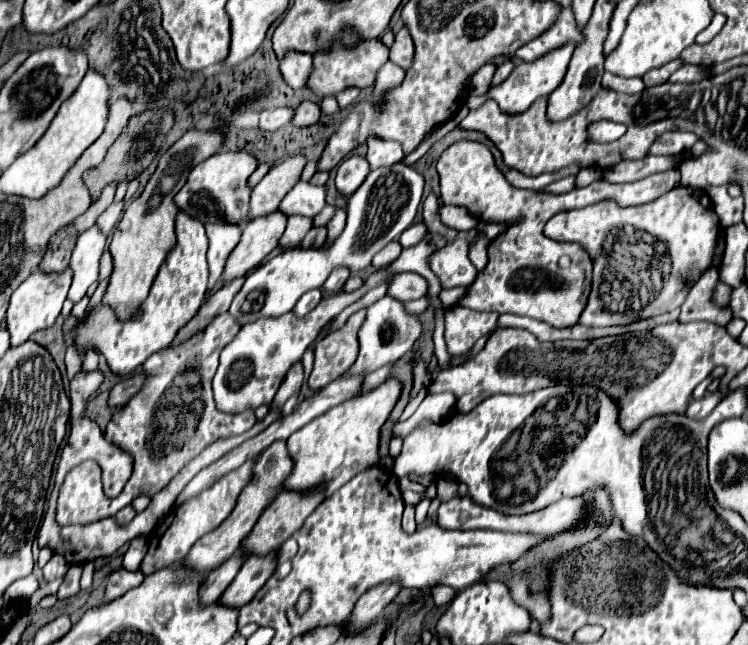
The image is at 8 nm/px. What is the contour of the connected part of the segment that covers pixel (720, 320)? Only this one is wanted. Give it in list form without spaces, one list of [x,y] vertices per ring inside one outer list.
[[[700,278],[698,284],[694,284],[686,298],[688,300],[680,306],[680,322],[706,320],[718,326],[726,326],[732,320],[732,312],[726,306],[716,306],[712,302],[712,282],[704,282],[704,278]]]

